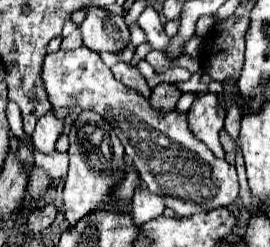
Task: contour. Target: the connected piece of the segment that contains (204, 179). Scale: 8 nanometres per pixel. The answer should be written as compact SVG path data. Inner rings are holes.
M79 47L75 51L49 53L43 61L43 81L53 107L79 107L93 109L105 117L115 129L125 147L125 155L133 161L147 189L165 201L177 217L209 213L229 207L239 197L239 181L235 165L217 159L205 143L193 139L185 111L157 111L147 97L123 87L113 79L111 69L101 61L95 51ZM185 155L199 155L185 157Z

